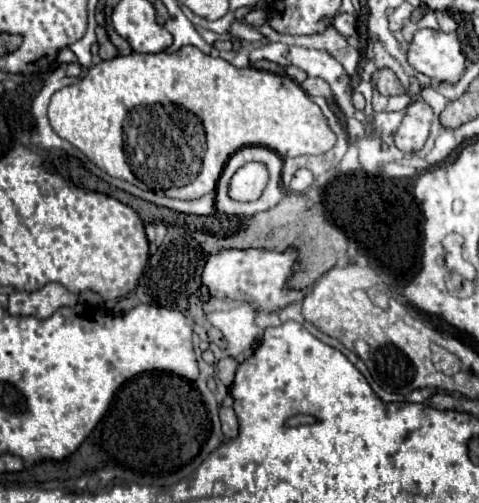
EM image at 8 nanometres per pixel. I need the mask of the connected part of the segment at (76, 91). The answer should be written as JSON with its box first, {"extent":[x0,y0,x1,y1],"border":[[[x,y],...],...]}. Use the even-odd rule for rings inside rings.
{"extent":[49,46,335,200],"border":[[[183,46],[181,50],[167,54],[167,52],[159,52],[159,54],[129,54],[129,56],[117,56],[113,60],[107,62],[99,62],[97,66],[89,68],[87,74],[81,78],[81,82],[69,84],[65,88],[61,88],[59,92],[53,94],[51,102],[49,102],[49,122],[51,128],[65,138],[67,142],[71,142],[75,148],[79,148],[93,164],[97,164],[101,170],[105,170],[109,176],[125,180],[129,184],[139,186],[141,190],[151,190],[157,192],[161,196],[167,198],[179,198],[179,200],[197,200],[209,192],[215,190],[217,180],[229,160],[229,156],[233,156],[233,152],[245,148],[245,146],[265,146],[269,150],[273,150],[279,156],[301,156],[301,154],[323,154],[327,150],[331,150],[335,146],[335,134],[329,128],[329,122],[325,120],[325,116],[321,114],[319,106],[305,94],[305,90],[293,82],[287,76],[277,76],[271,72],[263,72],[263,70],[255,70],[255,68],[245,68],[239,70],[233,64],[229,64],[223,58],[213,58],[203,54],[201,50],[197,50],[195,46]]]}

